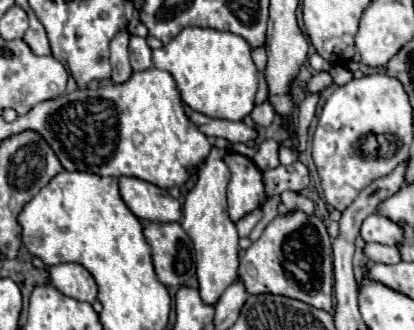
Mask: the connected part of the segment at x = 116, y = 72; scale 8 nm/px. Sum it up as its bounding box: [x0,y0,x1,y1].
[110,30,132,84]

